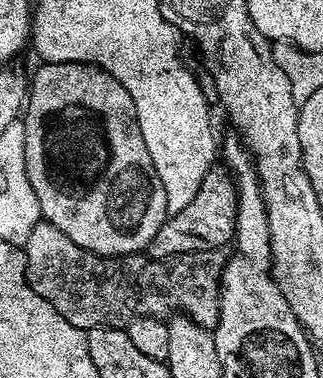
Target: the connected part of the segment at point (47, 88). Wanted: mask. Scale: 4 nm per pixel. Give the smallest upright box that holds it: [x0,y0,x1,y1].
[24,62,168,256]

